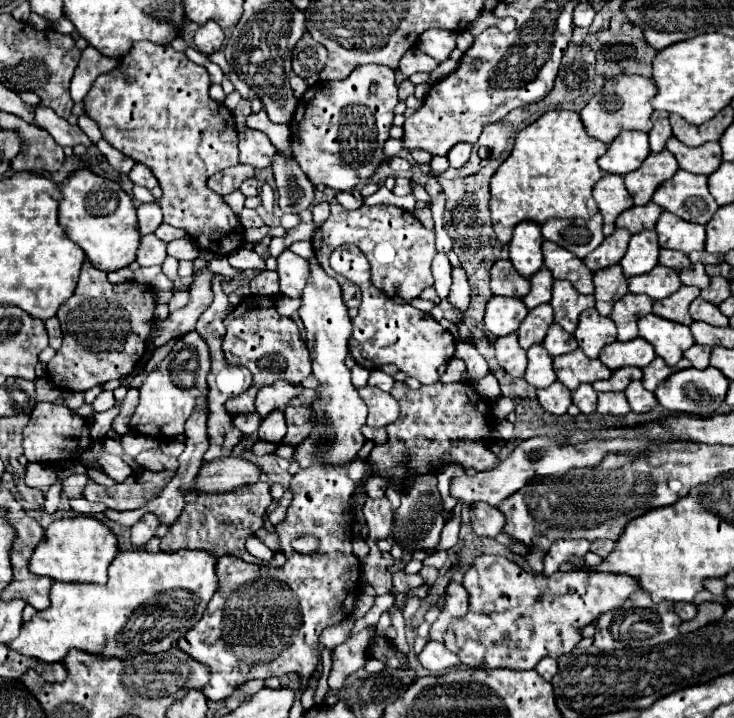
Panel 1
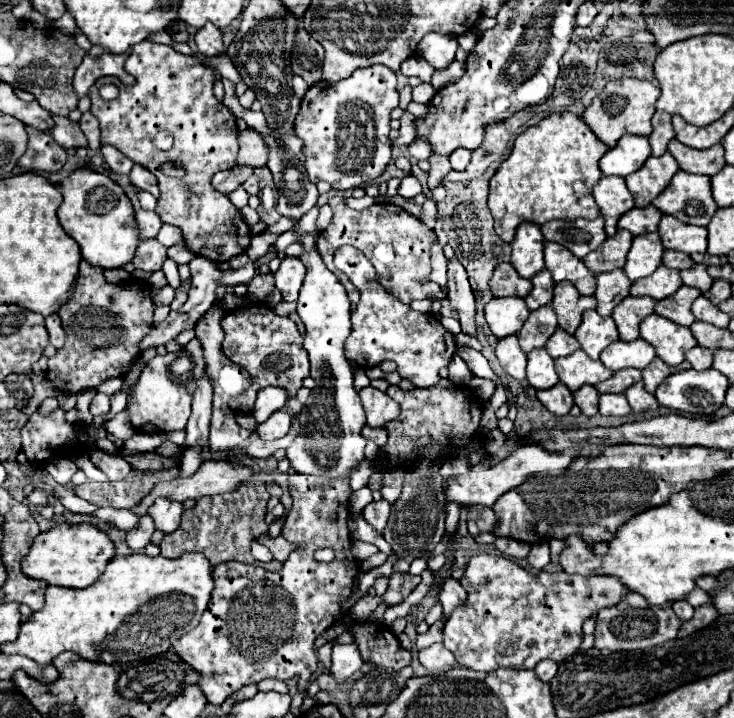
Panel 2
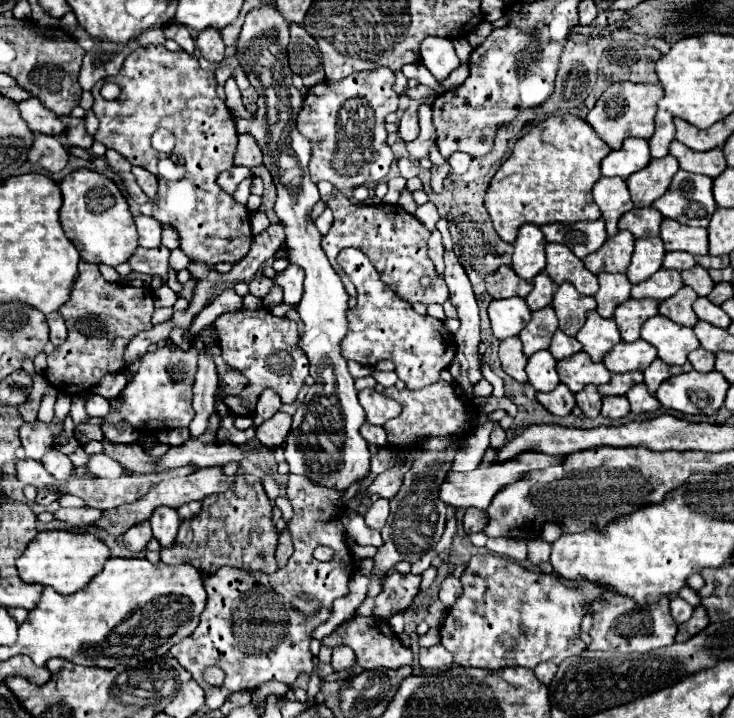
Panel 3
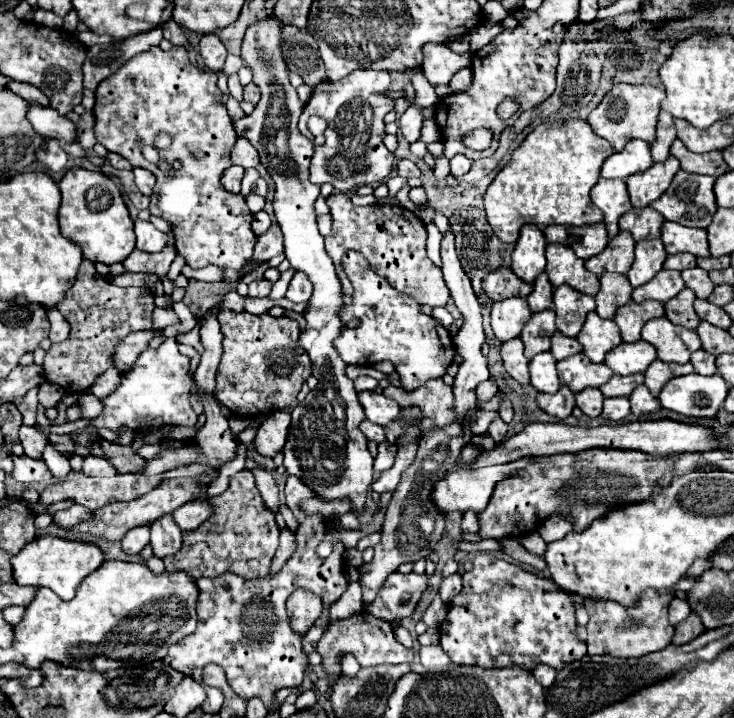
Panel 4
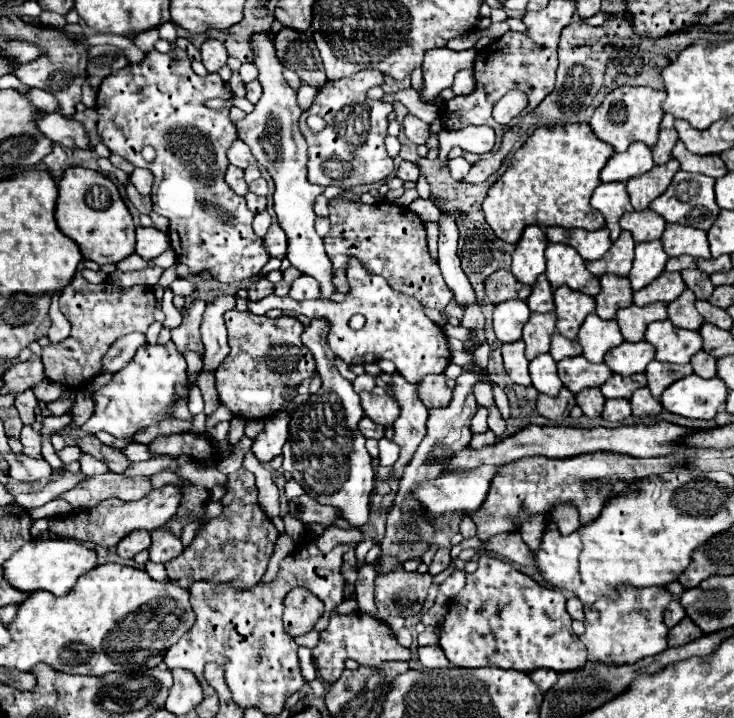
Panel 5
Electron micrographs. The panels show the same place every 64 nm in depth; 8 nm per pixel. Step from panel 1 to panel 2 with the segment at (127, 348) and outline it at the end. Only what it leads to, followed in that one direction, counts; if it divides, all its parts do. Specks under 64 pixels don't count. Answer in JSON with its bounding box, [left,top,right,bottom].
[46,262,154,394]

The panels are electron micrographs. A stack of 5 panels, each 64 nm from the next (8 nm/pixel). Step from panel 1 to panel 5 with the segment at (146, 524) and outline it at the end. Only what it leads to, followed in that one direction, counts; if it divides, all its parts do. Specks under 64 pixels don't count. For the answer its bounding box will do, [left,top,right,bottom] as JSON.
[118,530,150,558]

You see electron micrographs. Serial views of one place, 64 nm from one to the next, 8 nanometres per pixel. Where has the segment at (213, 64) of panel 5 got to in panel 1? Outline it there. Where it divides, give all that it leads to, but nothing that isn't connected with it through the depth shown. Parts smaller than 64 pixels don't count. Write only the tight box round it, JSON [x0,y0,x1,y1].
[194,20,224,56]

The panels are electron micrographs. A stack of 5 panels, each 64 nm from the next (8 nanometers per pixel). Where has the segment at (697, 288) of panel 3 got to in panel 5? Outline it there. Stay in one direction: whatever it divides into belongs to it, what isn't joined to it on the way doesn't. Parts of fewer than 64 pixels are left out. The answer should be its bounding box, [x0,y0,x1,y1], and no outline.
[682,268,714,300]

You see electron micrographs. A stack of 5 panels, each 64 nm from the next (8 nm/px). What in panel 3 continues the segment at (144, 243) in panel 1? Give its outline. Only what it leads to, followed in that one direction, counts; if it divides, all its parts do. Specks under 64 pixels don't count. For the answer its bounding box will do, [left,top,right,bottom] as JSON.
[130,246,170,276]

